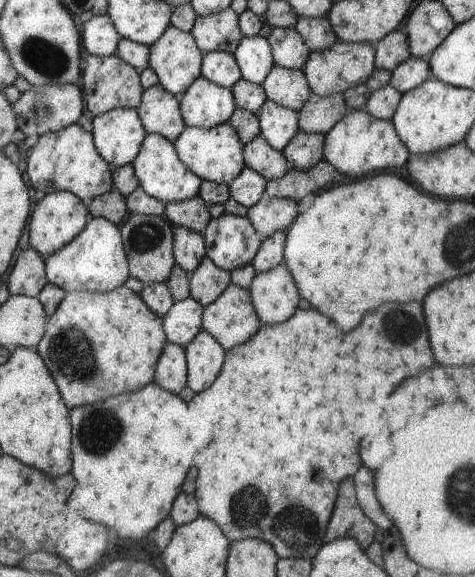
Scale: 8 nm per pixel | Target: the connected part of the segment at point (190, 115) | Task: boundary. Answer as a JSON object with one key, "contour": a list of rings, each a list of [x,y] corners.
{"contour":[[[202,77],[195,79],[194,85],[180,99],[187,127],[222,126],[238,109],[231,88],[221,87]]]}

